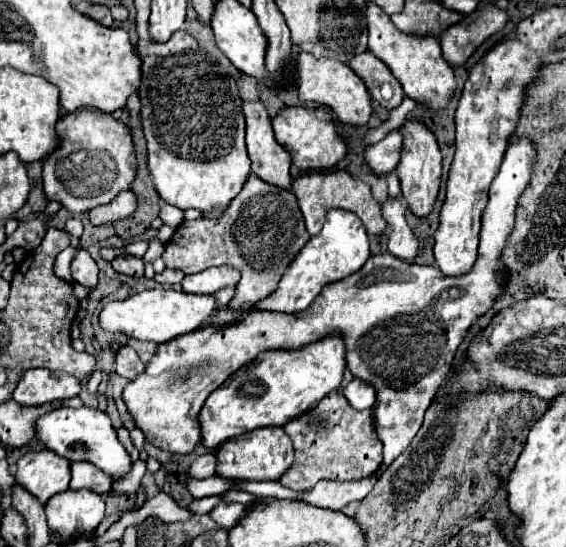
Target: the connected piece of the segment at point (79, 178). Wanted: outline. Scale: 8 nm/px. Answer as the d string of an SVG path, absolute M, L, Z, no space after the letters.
M84 107L64 115L56 129L60 147L44 161L42 171L44 193L50 201L62 203L70 213L84 213L130 189L136 177L136 151L128 125L110 113Z

